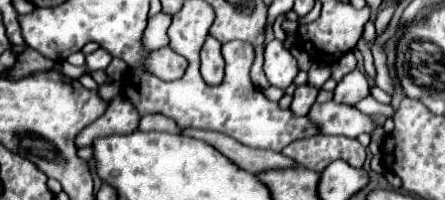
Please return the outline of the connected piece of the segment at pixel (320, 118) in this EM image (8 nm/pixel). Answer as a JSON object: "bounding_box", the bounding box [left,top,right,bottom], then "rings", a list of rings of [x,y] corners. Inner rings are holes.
{"bounding_box":[309,100,377,138],"rings":[[[333,100],[325,104],[313,104],[309,116],[315,124],[319,124],[323,134],[357,138],[359,134],[371,132],[373,128],[377,128],[367,114],[361,114],[353,106],[337,104]]]}

